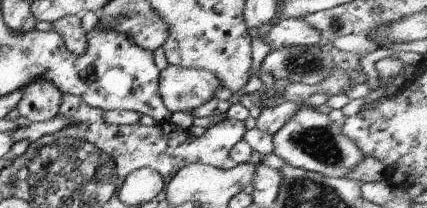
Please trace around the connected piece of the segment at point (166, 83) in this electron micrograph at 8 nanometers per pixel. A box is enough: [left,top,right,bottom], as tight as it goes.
[158,65,222,112]

